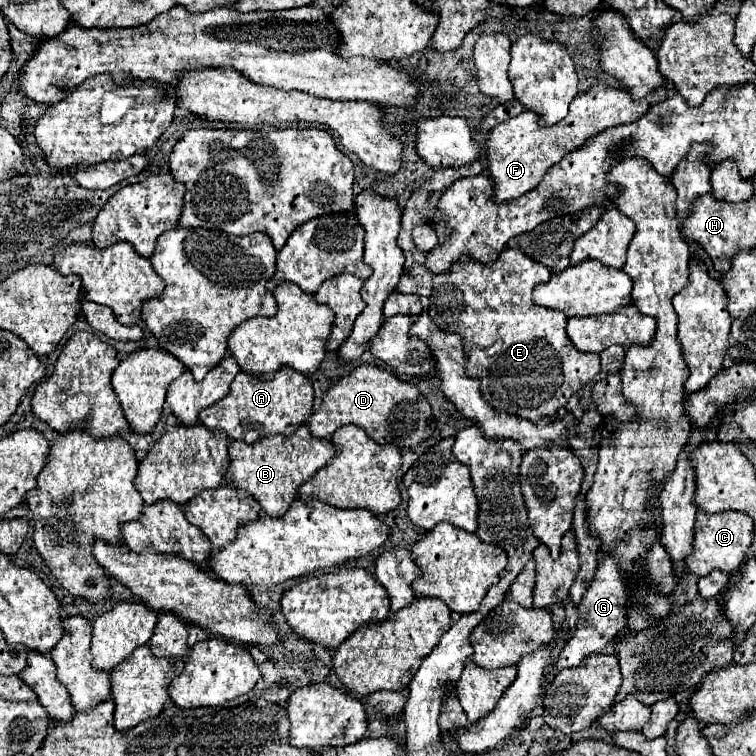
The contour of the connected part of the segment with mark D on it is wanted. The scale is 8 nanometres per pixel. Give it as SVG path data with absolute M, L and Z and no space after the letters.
M373 364L357 366L349 376L335 382L323 396L321 406L309 418L309 430L315 438L331 438L345 424L361 426L375 442L413 448L427 440L435 430L435 420L425 396L409 382L399 380L389 370Z

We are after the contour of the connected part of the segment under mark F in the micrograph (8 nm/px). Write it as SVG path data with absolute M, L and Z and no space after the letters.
M605 84L593 86L585 94L577 94L575 100L569 106L567 118L563 122L557 122L555 126L541 128L539 116L531 110L523 110L519 116L509 118L501 124L497 124L489 138L487 138L487 160L489 160L489 178L493 180L495 200L515 200L523 196L525 192L533 190L543 174L557 164L567 152L579 150L587 140L601 134L607 128L635 122L639 116L643 116L649 110L649 104L657 104L667 98L667 90L659 88L645 96L639 102L631 102L631 94L621 88L609 88Z

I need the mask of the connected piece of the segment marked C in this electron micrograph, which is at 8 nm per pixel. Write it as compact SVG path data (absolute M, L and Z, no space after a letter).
M703 510L697 512L695 522L695 542L693 542L693 554L687 556L687 568L697 574L705 576L713 570L721 570L725 574L733 574L739 570L739 566L747 558L747 550L753 544L753 520L751 516L743 512L717 512L717 514L705 514Z

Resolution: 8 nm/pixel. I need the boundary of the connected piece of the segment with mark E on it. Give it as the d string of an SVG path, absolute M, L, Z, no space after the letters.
M507 248L501 252L501 256L497 258L497 262L493 266L483 266L479 264L477 260L473 258L465 258L461 256L459 262L455 262L455 266L451 266L447 272L439 274L439 276L433 276L433 292L429 296L429 316L435 320L435 324L439 328L443 328L445 332L457 332L459 336L463 336L463 342L465 342L465 354L467 354L467 374L471 378L479 378L481 382L481 392L483 392L483 398L495 408L495 410L501 410L501 412L507 412L507 414L513 414L513 416L519 416L519 418L525 418L525 420L531 420L531 422L537 422L539 418L545 418L545 416L553 416L557 414L557 410L561 406L567 404L567 400L577 392L581 390L595 374L599 374L599 354L585 354L585 352L579 352L571 340L567 338L567 316L563 312L555 312L551 308L539 308L533 304L533 298L531 298L531 292L537 284L543 284L543 282L549 282L551 278L551 270L531 258L527 258L521 250L513 250L513 248Z

